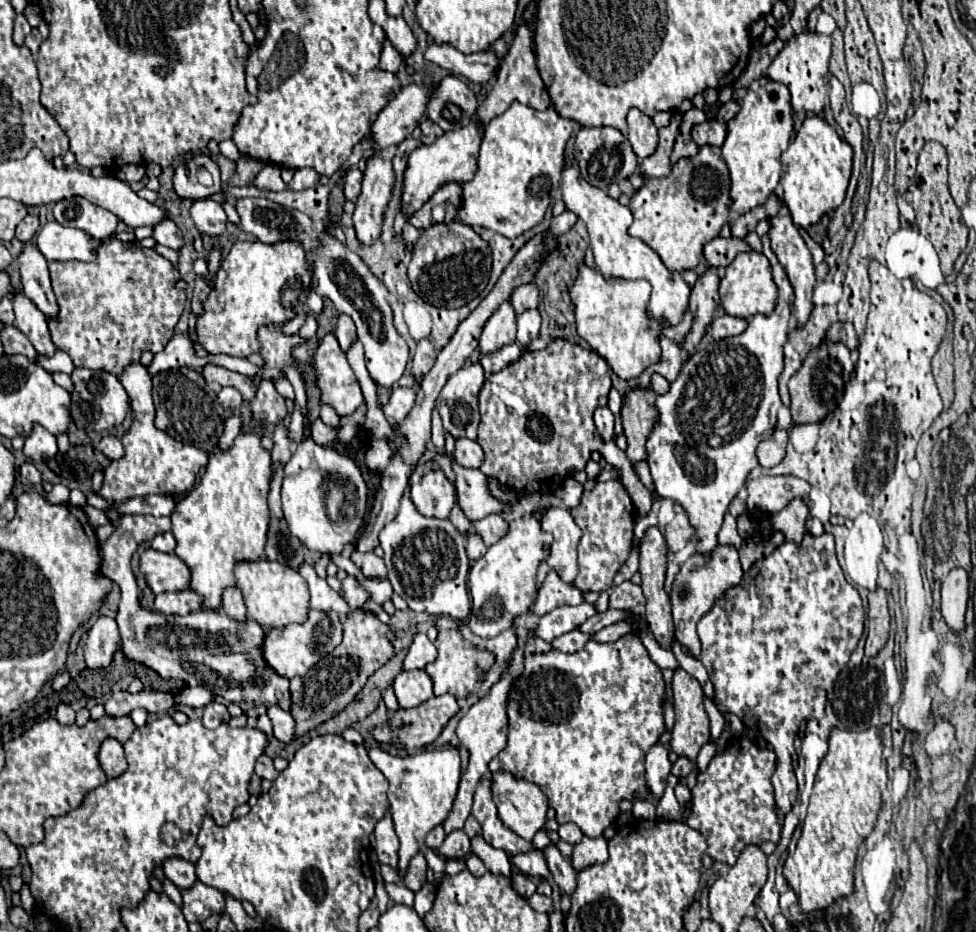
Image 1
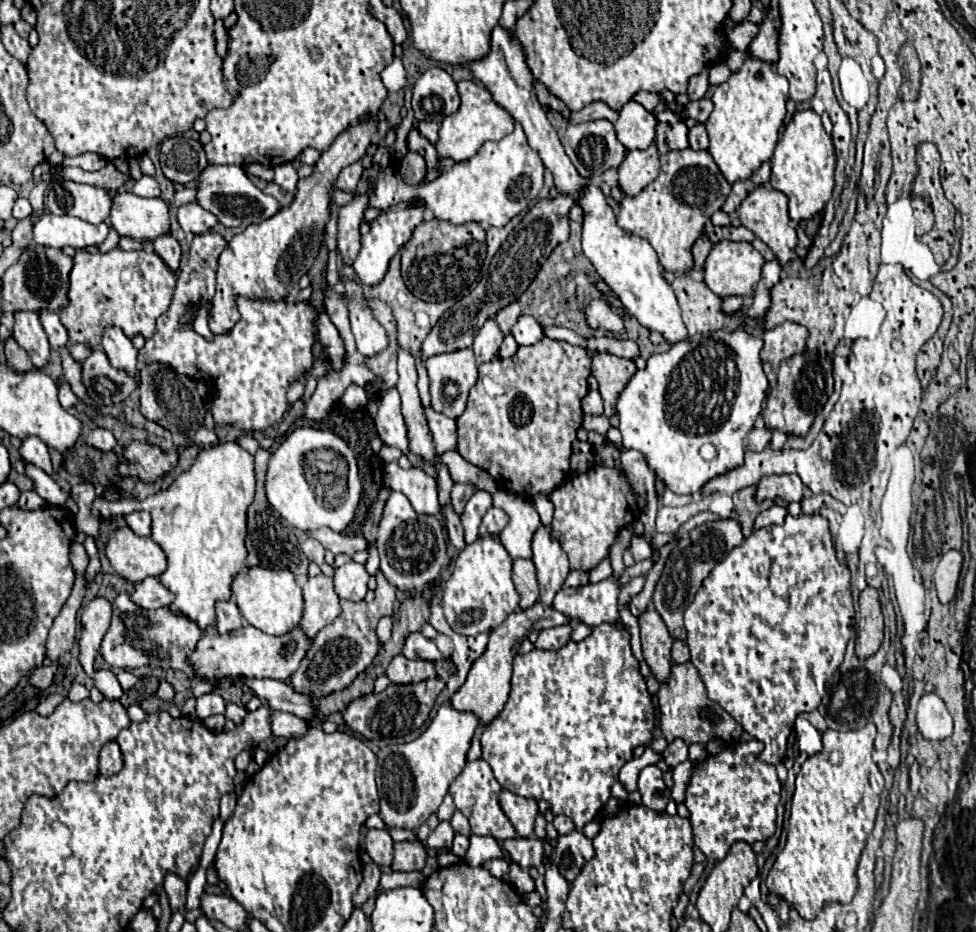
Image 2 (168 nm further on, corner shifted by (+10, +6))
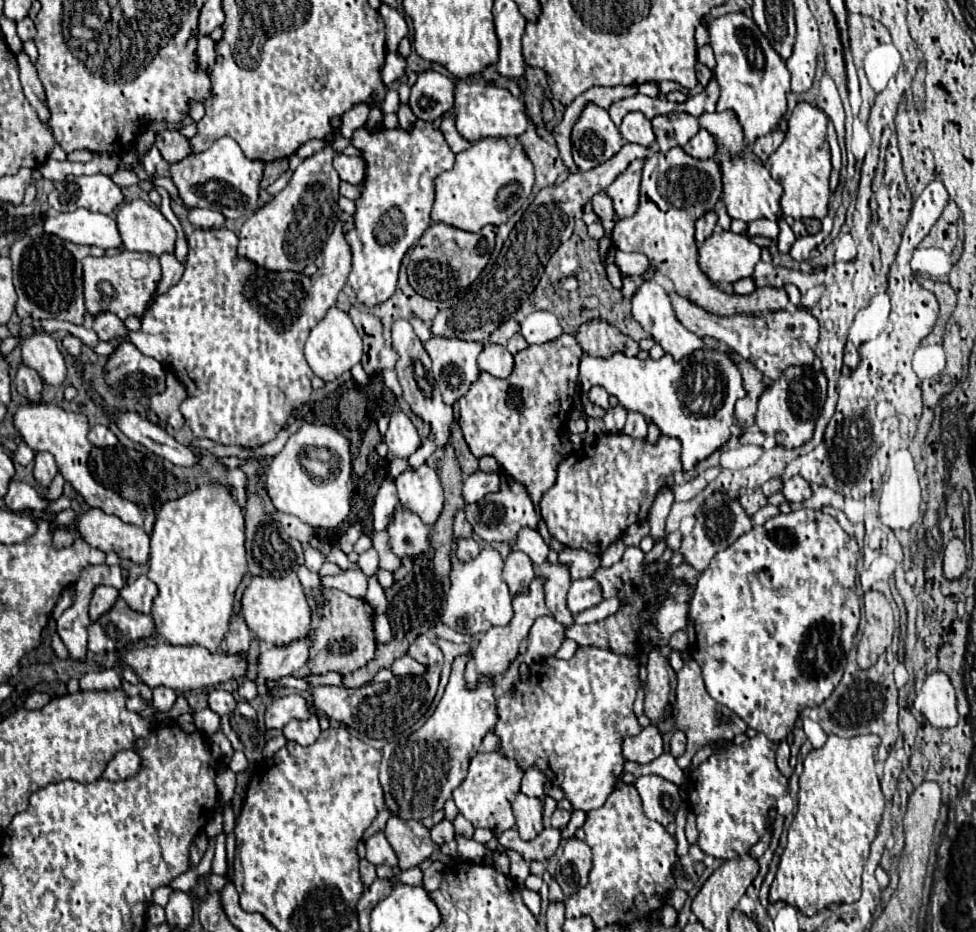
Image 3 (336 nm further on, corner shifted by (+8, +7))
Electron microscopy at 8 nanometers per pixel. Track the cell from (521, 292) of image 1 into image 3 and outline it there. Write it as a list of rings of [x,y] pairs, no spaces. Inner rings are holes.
[[[507,319],[505,323],[501,323],[501,325],[491,333],[489,341],[491,341],[491,343],[501,343],[501,345],[505,345],[517,331],[519,331],[519,323],[517,323],[515,319]]]

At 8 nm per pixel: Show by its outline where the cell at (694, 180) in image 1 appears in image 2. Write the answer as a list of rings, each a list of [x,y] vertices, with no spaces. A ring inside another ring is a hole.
[[[673,150],[661,154],[659,176],[645,186],[637,196],[625,196],[621,202],[621,212],[617,214],[617,224],[633,236],[647,240],[659,256],[659,264],[677,274],[693,268],[691,246],[701,236],[705,222],[715,210],[719,210],[731,192],[731,184],[721,174],[719,166],[713,162],[711,154],[701,150]]]

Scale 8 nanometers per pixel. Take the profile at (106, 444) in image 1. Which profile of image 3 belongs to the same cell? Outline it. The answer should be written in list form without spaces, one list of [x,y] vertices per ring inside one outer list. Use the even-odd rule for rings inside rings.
[[[97,425],[89,431],[89,441],[95,445],[95,447],[113,447],[117,443],[117,437],[115,433],[109,429],[109,427],[103,427],[103,425]]]

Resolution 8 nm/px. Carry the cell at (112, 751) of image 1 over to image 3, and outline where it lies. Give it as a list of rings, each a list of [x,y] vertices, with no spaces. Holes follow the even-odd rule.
[[[131,749],[127,751],[119,751],[105,767],[103,777],[109,781],[119,781],[119,779],[127,779],[131,775],[135,775],[139,771],[139,755]]]

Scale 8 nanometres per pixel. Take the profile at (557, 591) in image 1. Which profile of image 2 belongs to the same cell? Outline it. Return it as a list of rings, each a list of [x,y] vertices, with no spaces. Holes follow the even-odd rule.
[[[513,560],[513,584],[519,594],[519,606],[525,610],[539,600],[539,584],[535,578],[535,564],[531,560]]]

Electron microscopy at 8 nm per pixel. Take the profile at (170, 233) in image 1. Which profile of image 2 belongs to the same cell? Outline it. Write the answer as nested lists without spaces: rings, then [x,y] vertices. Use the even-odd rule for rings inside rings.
[[[165,234],[165,236],[159,236],[153,240],[153,248],[155,252],[161,256],[161,260],[175,272],[179,268],[179,260],[181,260],[181,248],[179,248],[179,242],[171,236],[171,234]]]

